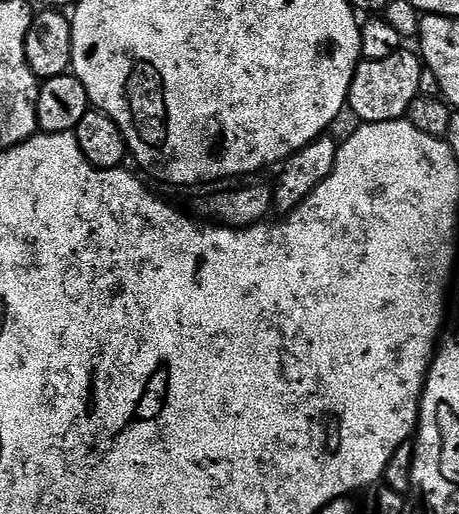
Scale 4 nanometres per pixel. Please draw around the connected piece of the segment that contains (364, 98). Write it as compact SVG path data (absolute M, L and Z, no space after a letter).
M400 49L385 61L363 61L355 71L351 88L347 94L349 111L359 118L360 124L384 123L406 116L409 105L419 98L421 73L425 70L420 56L414 50Z

